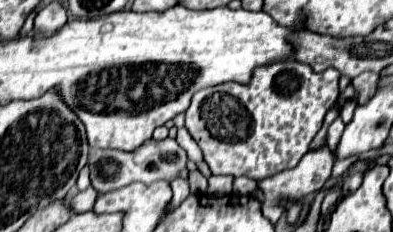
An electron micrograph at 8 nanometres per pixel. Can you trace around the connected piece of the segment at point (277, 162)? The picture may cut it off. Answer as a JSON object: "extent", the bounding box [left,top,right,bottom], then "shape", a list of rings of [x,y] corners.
{"extent":[186,60,340,182],"shape":[[[298,60],[274,62],[254,70],[254,76],[248,84],[226,82],[198,90],[192,98],[190,108],[186,110],[186,128],[202,148],[204,160],[210,166],[212,174],[248,176],[260,182],[266,176],[294,168],[308,152],[310,142],[322,128],[324,114],[338,98],[338,78],[340,74],[334,68],[316,74],[308,64],[302,64]]]}

